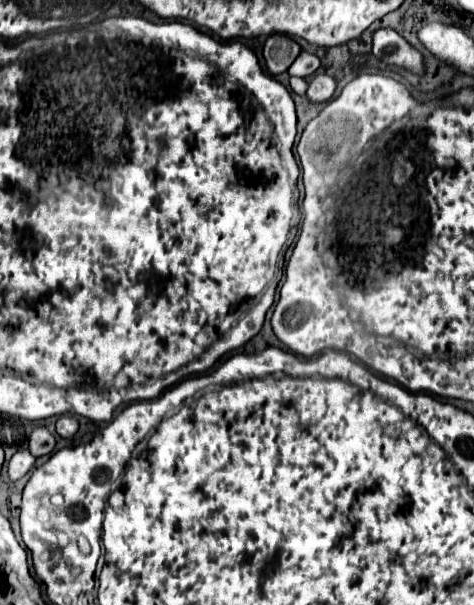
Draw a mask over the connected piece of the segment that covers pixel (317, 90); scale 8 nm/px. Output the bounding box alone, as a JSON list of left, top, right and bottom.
[306,74,336,102]

